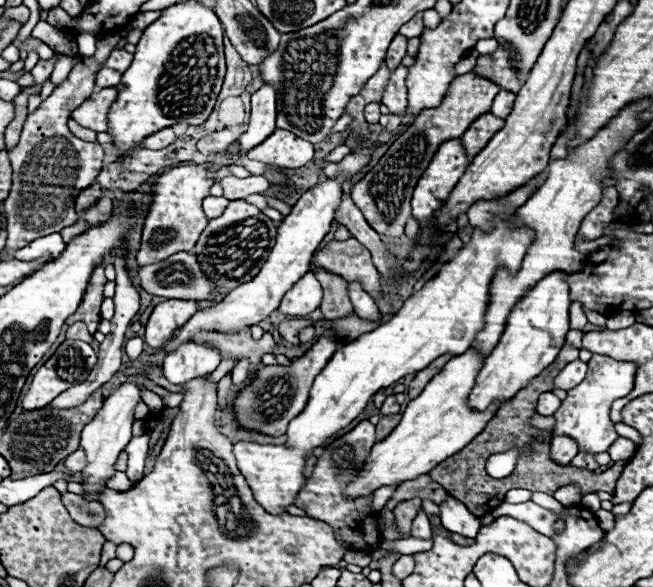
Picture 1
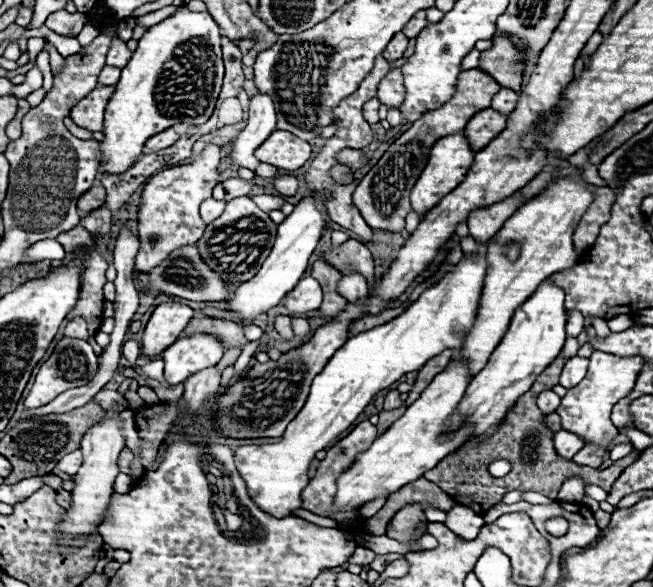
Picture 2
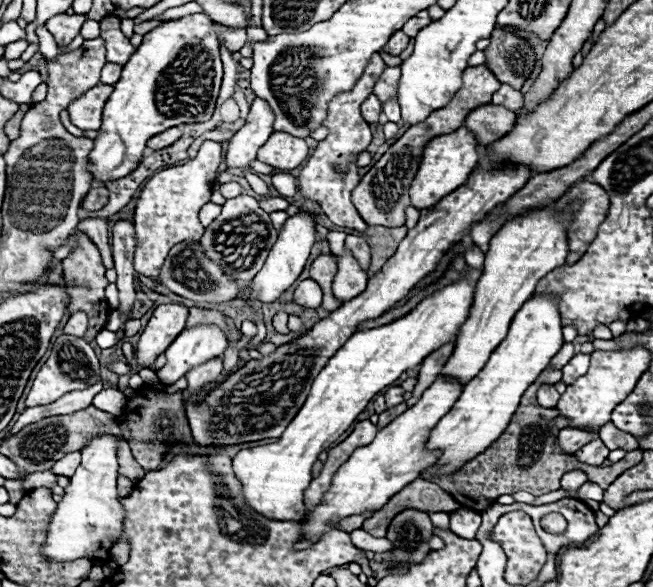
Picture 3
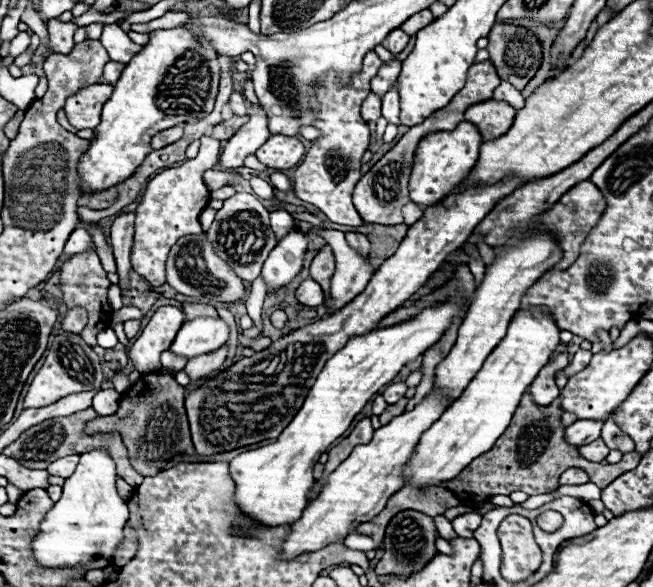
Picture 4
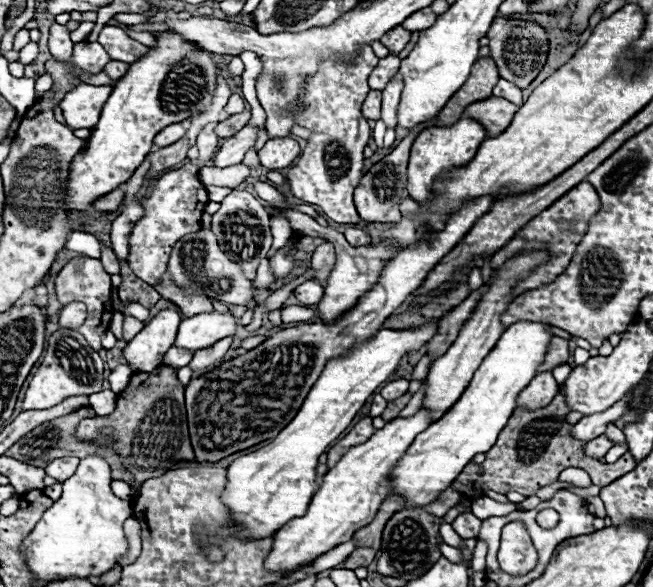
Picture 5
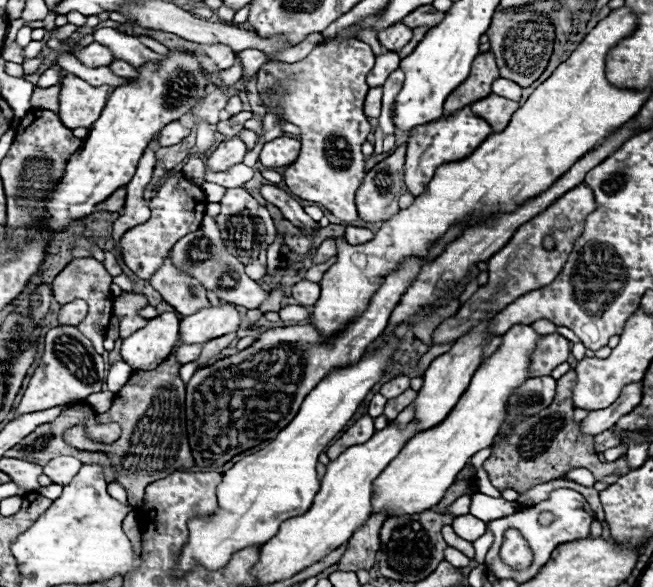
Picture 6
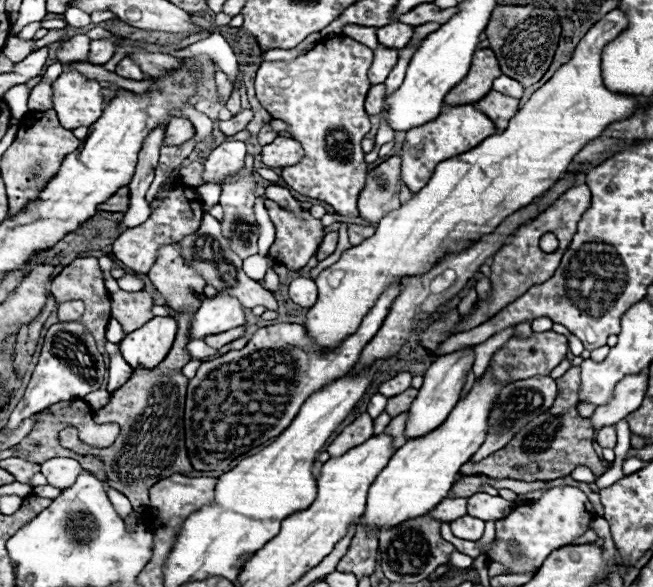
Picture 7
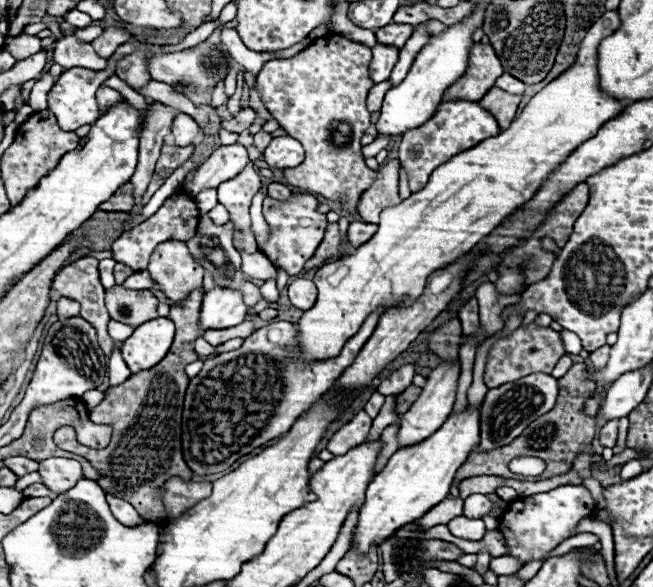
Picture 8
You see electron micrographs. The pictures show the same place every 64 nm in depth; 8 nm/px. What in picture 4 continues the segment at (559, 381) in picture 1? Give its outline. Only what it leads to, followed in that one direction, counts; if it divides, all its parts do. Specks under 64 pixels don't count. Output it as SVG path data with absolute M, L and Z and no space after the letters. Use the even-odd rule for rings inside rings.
M578 350L578 352L572 356L572 362L564 368L566 376L568 376L568 378L572 378L574 374L582 372L582 370L588 366L590 358L592 358L592 352L590 352L590 350Z

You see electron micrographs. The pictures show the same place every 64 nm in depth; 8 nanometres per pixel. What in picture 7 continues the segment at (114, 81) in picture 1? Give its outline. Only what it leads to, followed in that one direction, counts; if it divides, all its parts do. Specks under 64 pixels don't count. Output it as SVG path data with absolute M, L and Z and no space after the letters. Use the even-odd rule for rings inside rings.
M122 58L116 66L116 74L122 76L122 78L130 78L130 80L144 80L146 74L128 58Z

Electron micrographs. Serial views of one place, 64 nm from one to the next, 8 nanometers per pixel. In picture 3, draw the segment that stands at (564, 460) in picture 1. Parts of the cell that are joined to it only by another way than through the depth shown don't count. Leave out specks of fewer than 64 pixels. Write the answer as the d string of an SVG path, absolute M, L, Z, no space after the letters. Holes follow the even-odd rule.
M564 428L558 434L558 444L566 454L574 454L594 438L596 436L592 436L592 432L580 432L580 428Z

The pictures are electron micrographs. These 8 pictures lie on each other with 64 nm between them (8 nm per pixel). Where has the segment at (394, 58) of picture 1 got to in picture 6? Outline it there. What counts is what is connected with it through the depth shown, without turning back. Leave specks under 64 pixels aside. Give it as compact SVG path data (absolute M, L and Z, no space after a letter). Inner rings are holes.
M402 22L400 24L394 24L392 28L386 28L384 32L378 32L380 44L386 50L392 50L392 52L402 50L410 42L410 38L412 38L412 30L408 26L404 26Z

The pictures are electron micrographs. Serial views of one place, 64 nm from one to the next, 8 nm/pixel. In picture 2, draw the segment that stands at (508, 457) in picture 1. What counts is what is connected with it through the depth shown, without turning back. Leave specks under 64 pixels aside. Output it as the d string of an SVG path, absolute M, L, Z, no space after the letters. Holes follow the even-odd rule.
M494 460L494 462L488 466L488 472L490 472L492 476L496 476L496 478L506 476L510 470L512 470L512 464L510 464L508 460Z

